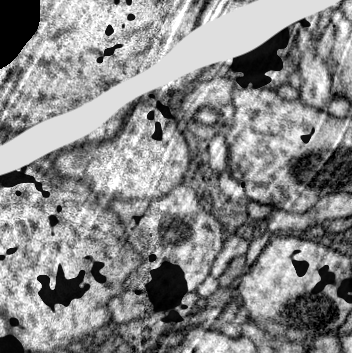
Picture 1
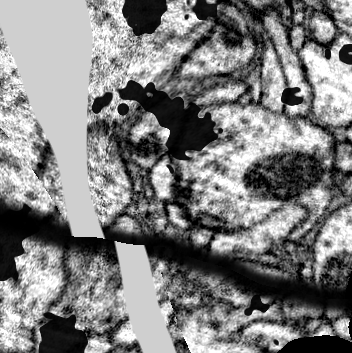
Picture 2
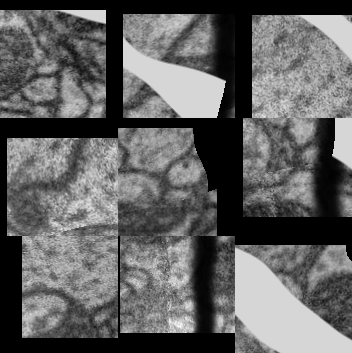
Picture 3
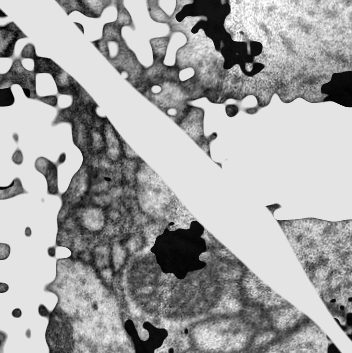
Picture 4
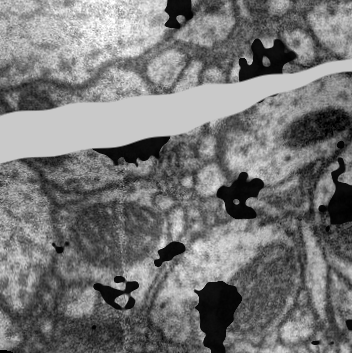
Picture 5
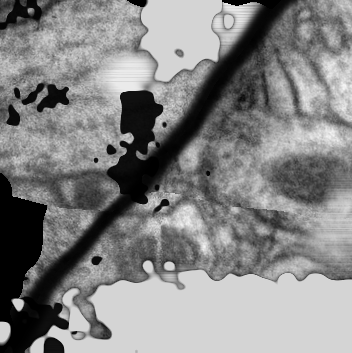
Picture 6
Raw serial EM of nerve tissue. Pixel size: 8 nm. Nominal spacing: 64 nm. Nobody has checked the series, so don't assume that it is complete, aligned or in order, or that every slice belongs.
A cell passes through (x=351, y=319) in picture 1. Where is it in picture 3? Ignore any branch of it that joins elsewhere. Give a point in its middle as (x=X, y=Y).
(x=49, y=68)

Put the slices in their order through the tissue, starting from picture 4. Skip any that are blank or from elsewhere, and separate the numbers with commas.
4, 5, 3, 6, 2, 1

